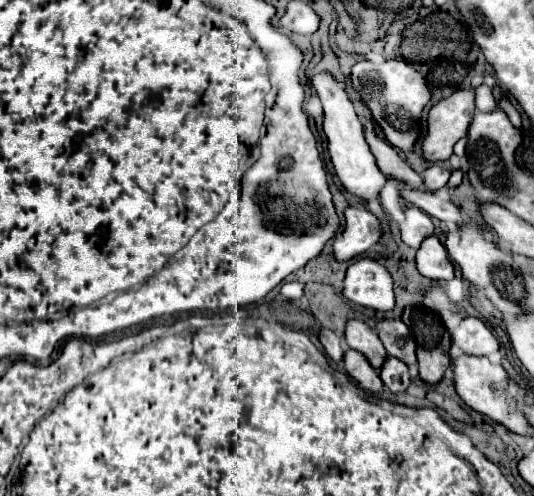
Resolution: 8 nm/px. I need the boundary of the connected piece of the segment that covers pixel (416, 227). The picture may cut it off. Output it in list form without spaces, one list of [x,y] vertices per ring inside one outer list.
[[[407,208],[405,210],[405,222],[401,224],[401,240],[413,248],[419,250],[421,242],[433,234],[433,222],[431,218],[419,210],[419,208]]]

